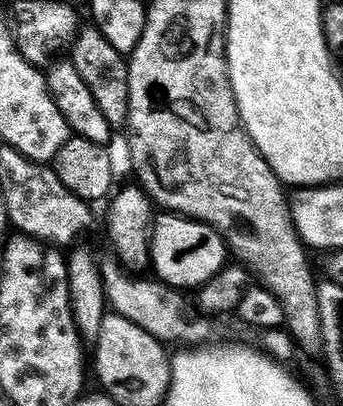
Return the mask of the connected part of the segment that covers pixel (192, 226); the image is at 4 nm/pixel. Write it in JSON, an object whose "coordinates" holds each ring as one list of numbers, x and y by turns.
{"coordinates":[[176,215,161,216,154,220,151,230,152,272,174,290,201,289,226,268,227,248,224,237,216,229,204,225,201,221,191,221,188,217]]}

